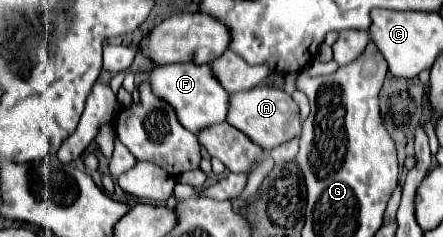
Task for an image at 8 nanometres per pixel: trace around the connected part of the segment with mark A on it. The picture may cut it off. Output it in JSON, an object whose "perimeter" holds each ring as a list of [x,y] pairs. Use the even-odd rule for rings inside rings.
{"perimeter":[[[256,86],[246,92],[230,94],[226,122],[244,132],[254,144],[262,146],[264,150],[272,150],[274,146],[292,140],[302,130],[298,120],[298,106],[294,104],[294,100],[284,90],[272,86]]]}

